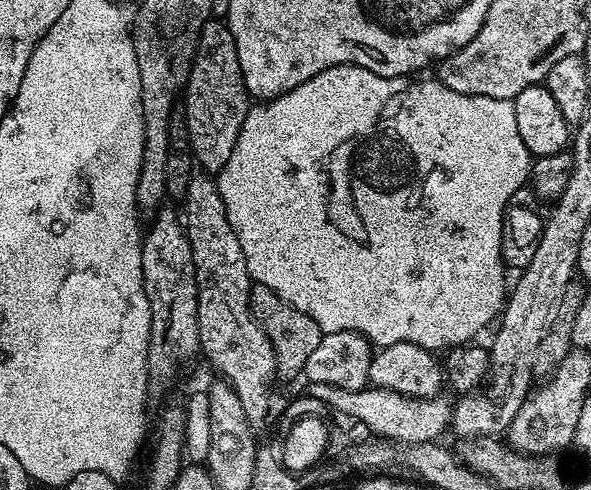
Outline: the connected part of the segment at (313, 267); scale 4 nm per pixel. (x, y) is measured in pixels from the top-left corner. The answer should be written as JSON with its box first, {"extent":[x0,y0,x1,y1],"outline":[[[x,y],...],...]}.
{"extent":[217,64,533,350],"outline":[[[338,64],[329,70],[321,70],[321,74],[309,78],[309,82],[301,82],[301,86],[297,86],[277,98],[256,103],[248,112],[245,122],[241,126],[241,134],[237,134],[237,146],[233,146],[233,154],[229,154],[229,162],[225,162],[225,166],[217,173],[217,183],[221,202],[225,202],[225,214],[229,214],[229,226],[233,226],[233,230],[237,234],[237,242],[241,242],[241,254],[245,254],[245,266],[249,266],[252,281],[261,286],[269,286],[269,290],[273,290],[273,294],[277,294],[277,298],[289,302],[289,306],[301,310],[301,314],[309,314],[309,318],[313,318],[313,322],[317,322],[317,326],[323,333],[359,332],[371,341],[372,345],[379,348],[393,346],[393,342],[413,342],[422,348],[452,350],[460,346],[470,345],[476,339],[474,336],[482,328],[489,327],[488,329],[490,329],[505,307],[505,301],[509,295],[509,280],[507,284],[506,274],[508,275],[508,273],[505,271],[503,255],[501,254],[503,215],[507,213],[509,205],[516,199],[516,197],[514,198],[515,191],[522,184],[524,187],[528,183],[533,157],[527,151],[525,142],[521,142],[521,133],[517,131],[517,114],[512,101],[457,94],[453,90],[449,90],[449,86],[445,86],[437,78],[431,78],[431,80],[415,79],[419,78],[378,76],[356,64]]]}

